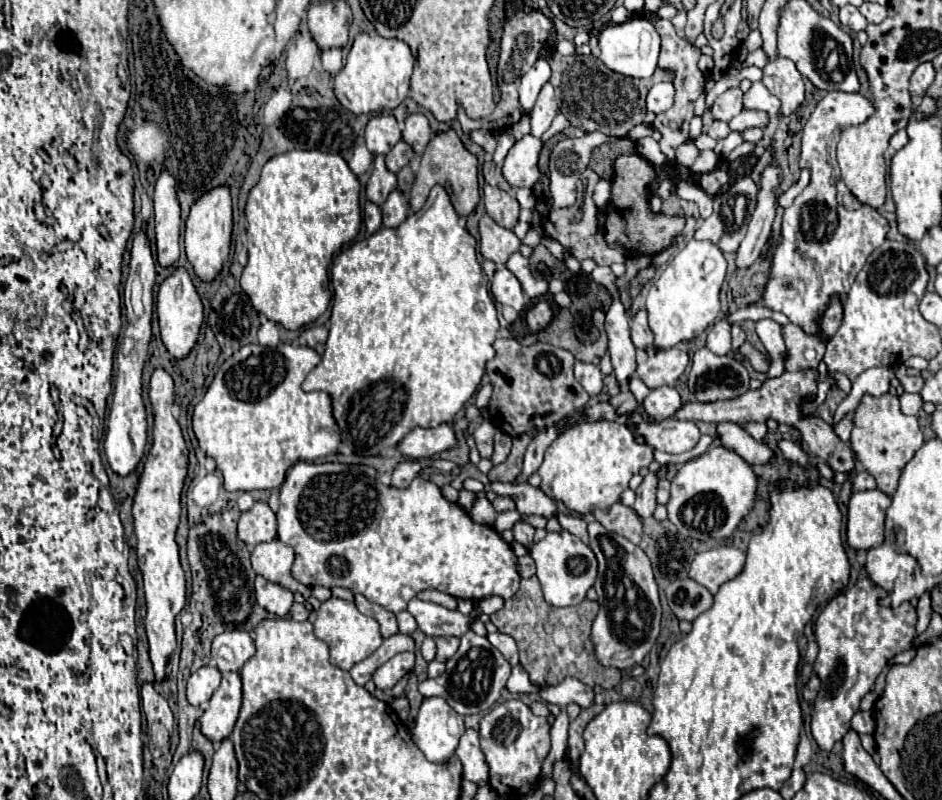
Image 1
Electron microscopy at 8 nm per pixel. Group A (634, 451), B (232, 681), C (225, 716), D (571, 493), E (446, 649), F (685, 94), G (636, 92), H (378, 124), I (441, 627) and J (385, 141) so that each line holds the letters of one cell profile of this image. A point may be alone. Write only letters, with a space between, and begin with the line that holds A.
A D
B C
E
F
G
H J
I

